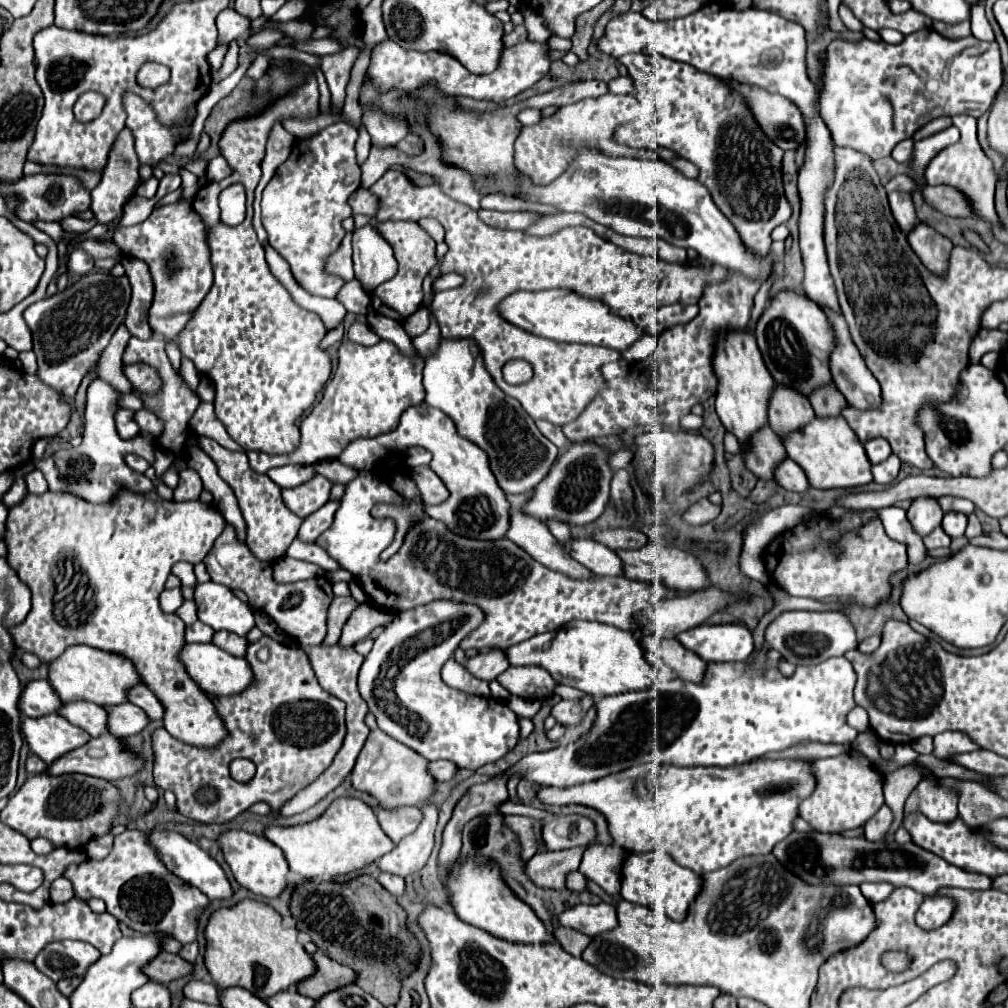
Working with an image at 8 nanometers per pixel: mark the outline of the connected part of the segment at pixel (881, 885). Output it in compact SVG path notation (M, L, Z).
M863 882L861 884L861 892L871 904L875 904L879 900L885 900L893 892L893 888L895 886L887 884L887 882Z

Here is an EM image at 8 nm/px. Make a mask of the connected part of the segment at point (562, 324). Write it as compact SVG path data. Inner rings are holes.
M543 290L543 292L513 292L497 304L501 318L509 324L527 330L531 334L557 340L557 342L581 342L597 344L613 350L627 350L635 340L641 338L639 326L633 320L623 320L609 314L609 308L599 300L587 300L569 290Z

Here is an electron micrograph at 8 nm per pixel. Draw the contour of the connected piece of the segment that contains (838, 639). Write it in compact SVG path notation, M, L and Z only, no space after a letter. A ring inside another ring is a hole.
M783 612L767 628L765 640L775 648L787 662L795 666L811 666L831 656L843 656L857 648L857 634L851 620L843 612Z

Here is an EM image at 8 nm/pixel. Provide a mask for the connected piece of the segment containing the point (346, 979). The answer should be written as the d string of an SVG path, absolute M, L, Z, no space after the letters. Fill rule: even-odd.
M319 950L315 954L311 954L311 958L313 958L317 970L313 976L309 976L297 984L297 992L301 992L303 996L319 998L319 996L327 994L329 990L355 982L355 972L351 972L351 968L341 966L339 962L327 958Z

